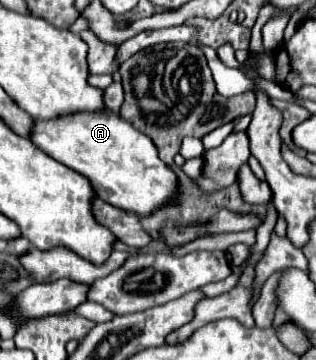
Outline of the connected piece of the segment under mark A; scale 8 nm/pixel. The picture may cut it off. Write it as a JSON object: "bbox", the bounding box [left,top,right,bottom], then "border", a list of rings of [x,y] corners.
{"bbox":[30,112,176,216],"border":[[[74,112],[52,120],[34,120],[30,142],[54,160],[86,176],[104,202],[138,216],[150,216],[176,194],[176,174],[158,158],[152,140],[138,132],[118,112]]]}

